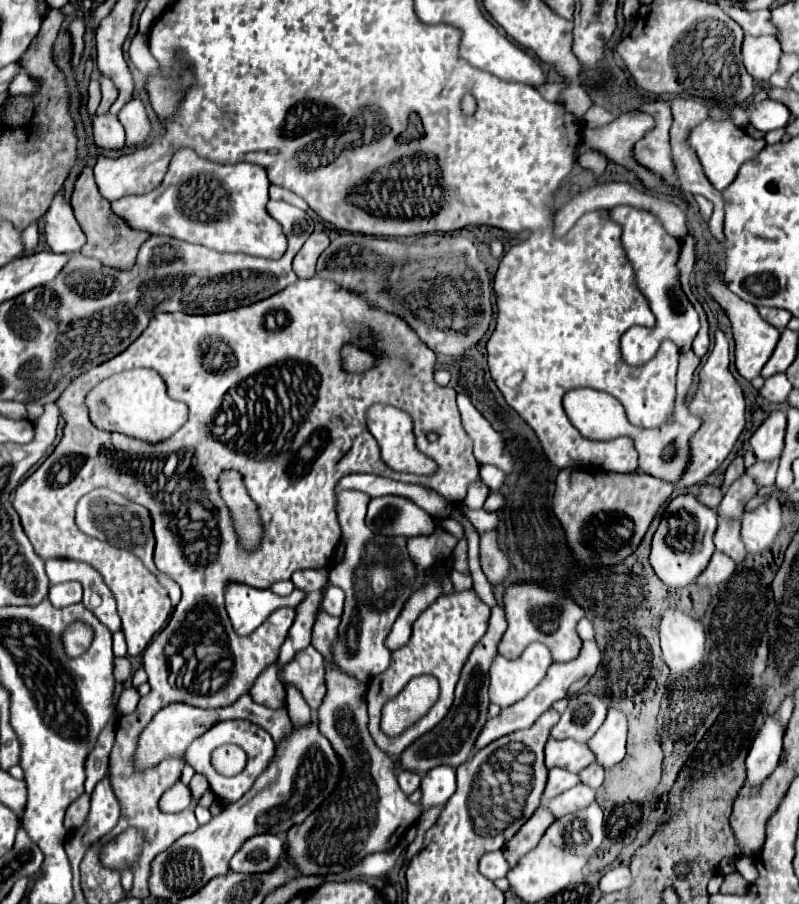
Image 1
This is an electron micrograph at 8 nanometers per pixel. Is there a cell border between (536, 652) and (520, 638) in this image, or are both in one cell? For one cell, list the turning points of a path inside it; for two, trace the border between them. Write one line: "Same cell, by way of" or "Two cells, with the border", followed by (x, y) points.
Two cells, with the border (498, 656), (515, 660), (525, 652), (525, 649), (531, 643), (541, 642), (549, 648), (553, 664)

